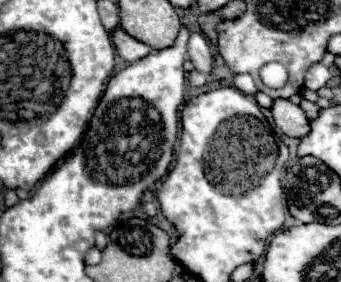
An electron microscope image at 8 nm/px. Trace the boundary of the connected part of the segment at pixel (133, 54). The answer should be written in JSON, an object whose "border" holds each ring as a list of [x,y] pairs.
{"border":[[[117,28],[111,36],[115,48],[117,48],[117,54],[125,60],[125,62],[135,62],[143,56],[147,56],[151,52],[151,48],[135,38],[131,38],[123,28]]]}

